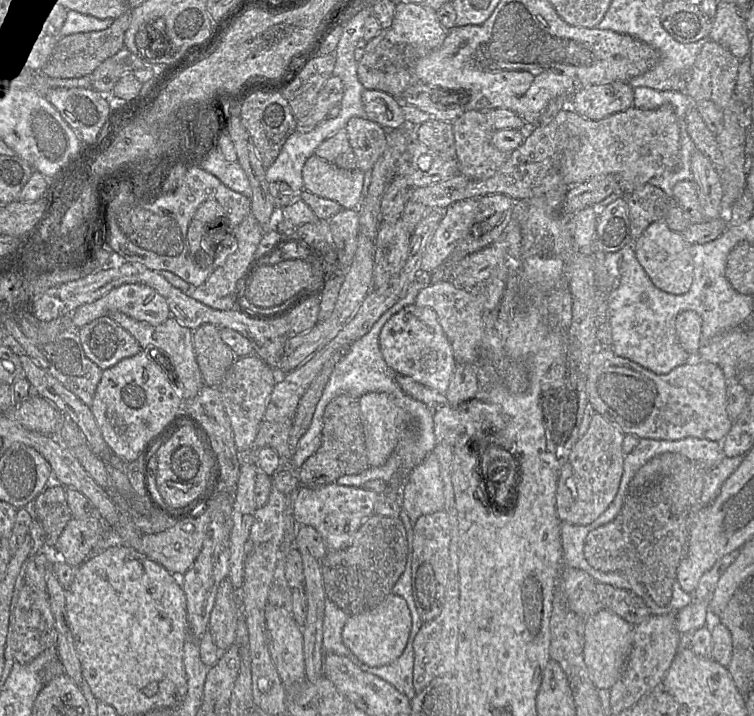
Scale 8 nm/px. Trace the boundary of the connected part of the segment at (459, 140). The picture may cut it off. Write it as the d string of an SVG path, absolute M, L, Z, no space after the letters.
M467 110L452 121L455 149L459 172L471 179L486 179L505 163L508 154L500 151L492 143L494 127L489 122L488 111Z

